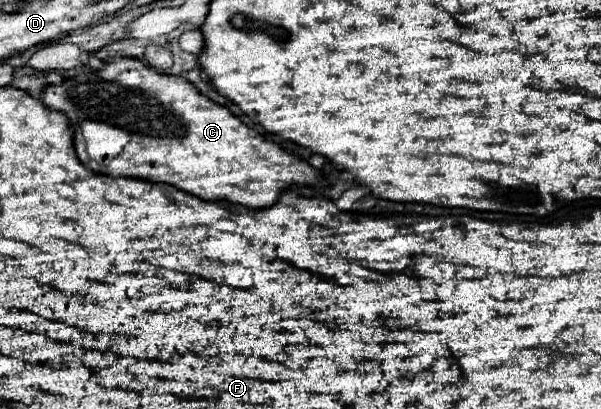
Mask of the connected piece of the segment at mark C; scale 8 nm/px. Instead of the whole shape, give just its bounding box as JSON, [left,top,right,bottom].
[40,56,329,208]

